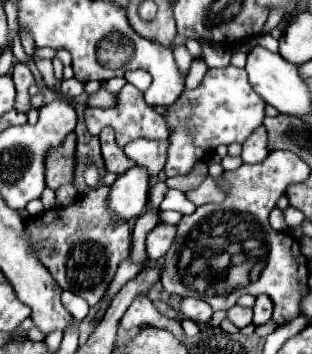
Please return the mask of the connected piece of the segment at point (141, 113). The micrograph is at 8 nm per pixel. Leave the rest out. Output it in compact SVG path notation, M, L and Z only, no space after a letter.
M127 83L119 91L117 101L115 101L113 107L105 107L105 109L103 107L87 107L85 109L85 123L87 123L87 131L91 135L99 135L101 129L111 127L115 131L119 147L125 147L129 141L139 139L139 137L143 137L143 139L167 139L169 137L169 131L165 127L163 115L155 113L155 109L145 103L143 93L135 85L131 85L131 83Z

